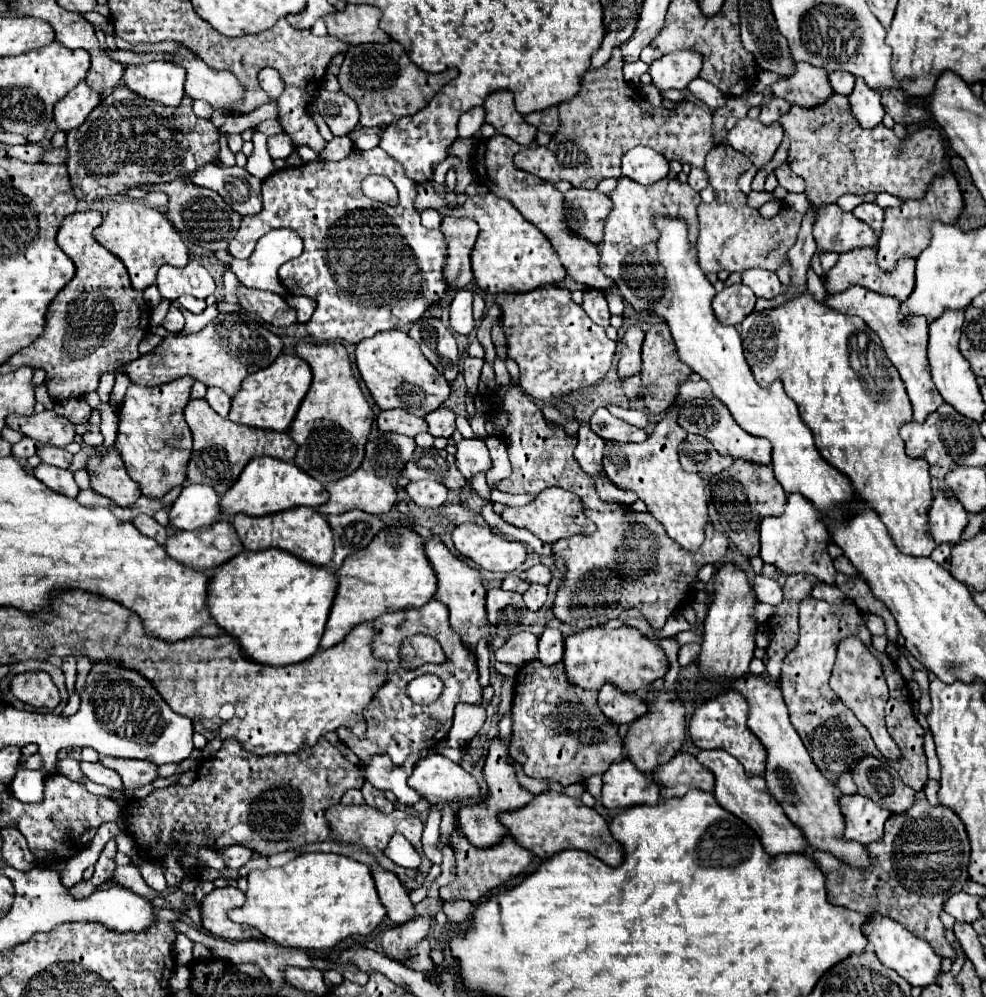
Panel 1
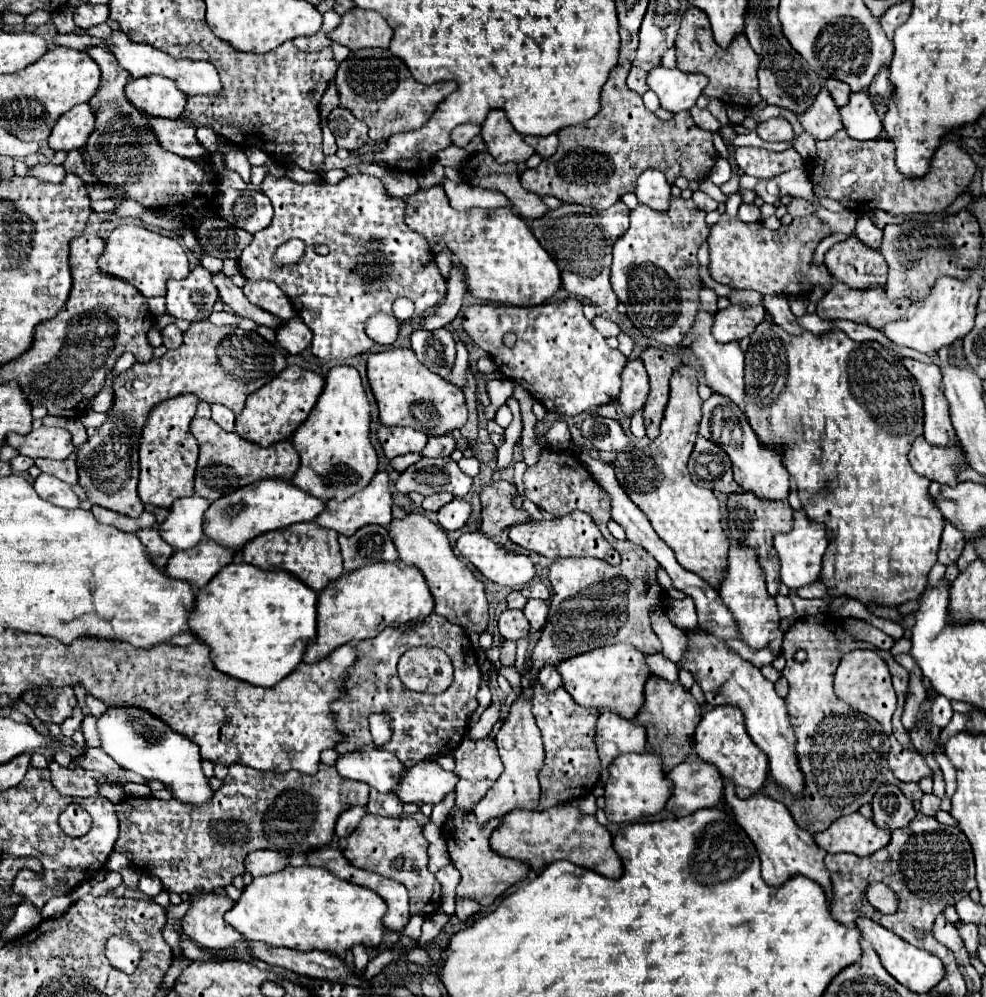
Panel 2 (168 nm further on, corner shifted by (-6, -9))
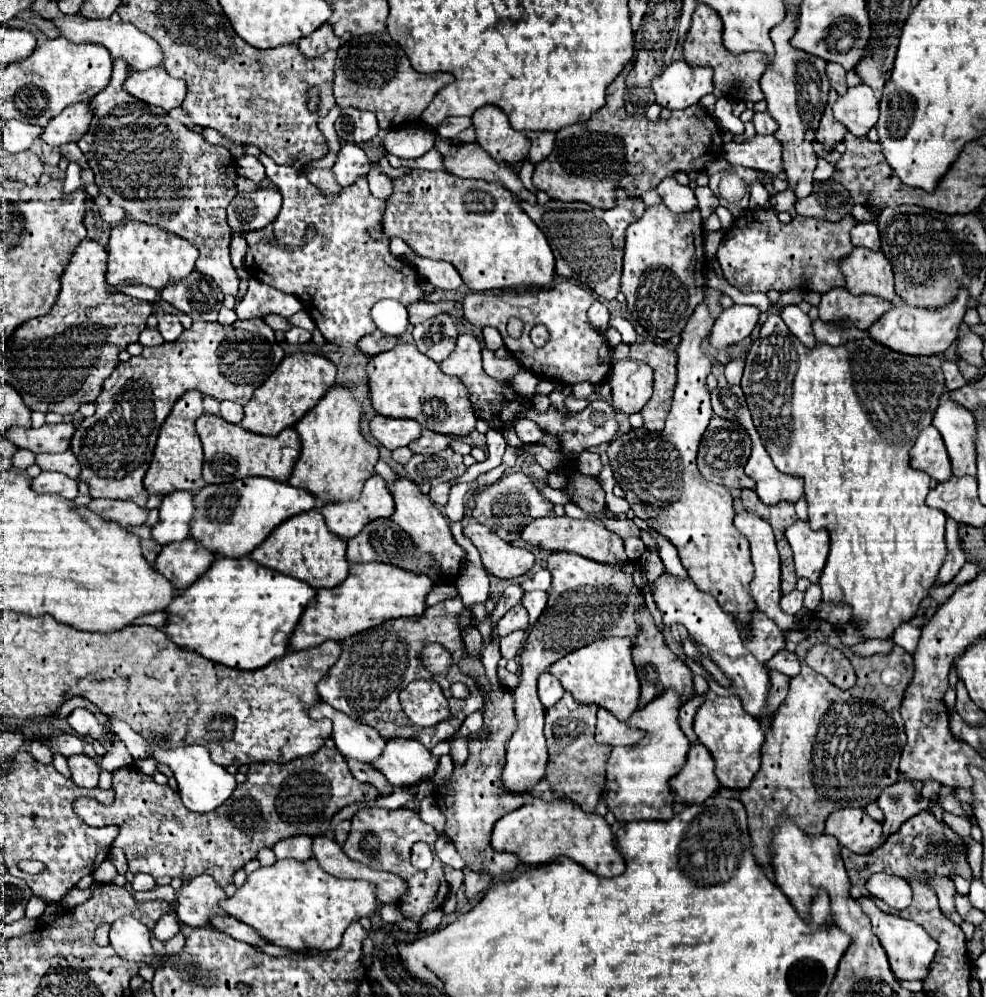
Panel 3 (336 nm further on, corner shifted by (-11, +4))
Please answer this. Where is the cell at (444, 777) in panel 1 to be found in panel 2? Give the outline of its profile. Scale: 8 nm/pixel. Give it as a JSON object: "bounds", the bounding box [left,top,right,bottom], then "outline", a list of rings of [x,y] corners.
{"bounds":[398,762,458,804],"outline":[[[418,762],[402,774],[402,782],[398,782],[398,798],[402,802],[422,804],[438,804],[448,792],[454,790],[458,776],[454,772],[442,770],[436,762]]]}

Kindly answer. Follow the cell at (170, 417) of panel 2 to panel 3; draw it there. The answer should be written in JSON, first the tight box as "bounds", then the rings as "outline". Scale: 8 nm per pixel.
{"bounds":[145,391,205,495],"outline":[[[187,391],[183,397],[179,397],[167,415],[159,439],[153,451],[153,461],[145,473],[145,489],[149,493],[157,495],[169,495],[173,491],[191,491],[199,493],[205,487],[205,481],[201,477],[201,465],[203,465],[203,447],[195,431],[195,421],[203,413],[203,403],[201,403],[201,393],[199,391]]]}

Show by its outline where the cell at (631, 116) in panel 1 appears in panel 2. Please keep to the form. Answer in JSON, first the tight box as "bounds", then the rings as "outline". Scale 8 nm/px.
{"bounds":[522,28,716,210],"outline":[[[620,28],[620,64],[610,72],[602,88],[600,112],[586,124],[560,130],[560,144],[552,158],[540,162],[538,168],[522,174],[522,186],[538,196],[554,196],[566,204],[582,204],[596,210],[604,210],[618,202],[626,192],[634,192],[634,182],[642,170],[656,168],[666,174],[666,180],[674,184],[678,176],[688,180],[708,178],[716,150],[712,144],[712,132],[698,128],[688,112],[678,112],[670,120],[662,122],[642,104],[642,98],[628,90],[626,76],[630,62],[638,48],[638,36]]]}

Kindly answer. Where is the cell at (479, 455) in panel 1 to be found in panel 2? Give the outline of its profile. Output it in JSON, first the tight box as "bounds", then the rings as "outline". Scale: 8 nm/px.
{"bounds":[480,480,530,538],"outline":[[[506,480],[490,482],[482,494],[482,518],[480,518],[480,532],[488,538],[500,536],[510,526],[528,522],[530,516],[522,508],[514,508],[516,486],[508,484]]]}

